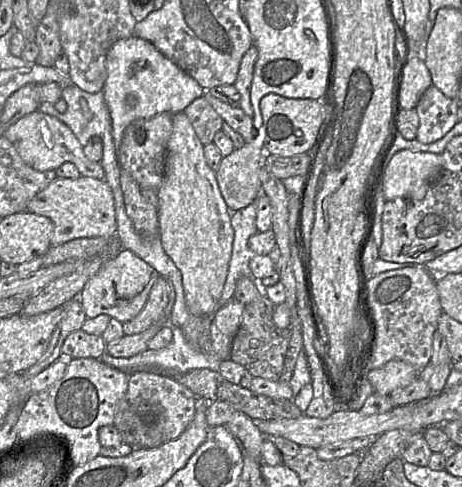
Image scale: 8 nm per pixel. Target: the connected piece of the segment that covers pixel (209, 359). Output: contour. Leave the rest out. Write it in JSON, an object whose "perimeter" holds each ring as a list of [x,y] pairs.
{"perimeter":[[[173,328],[173,331],[172,342],[162,349],[148,349],[129,358],[116,358],[105,353],[100,360],[127,374],[142,372],[143,368],[178,370],[183,373],[194,369],[219,371],[222,360],[215,354],[213,346],[212,352],[203,353],[188,343],[182,330]]]}

